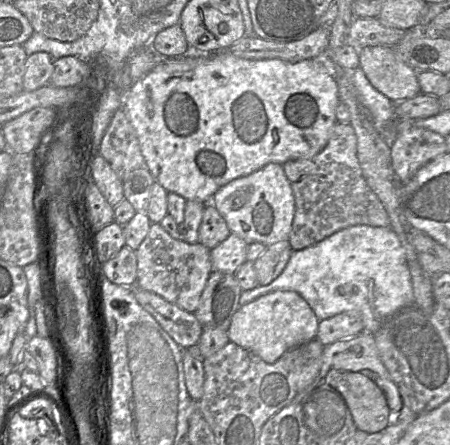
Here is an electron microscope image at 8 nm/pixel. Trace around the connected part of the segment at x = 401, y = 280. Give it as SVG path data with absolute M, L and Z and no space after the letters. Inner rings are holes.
M355 225L326 237L314 245L293 250L281 274L270 284L241 292L239 305L243 306L266 293L282 290L295 291L309 304L318 320L340 313L357 313L364 327L363 332L374 334L382 321L397 311L414 305L411 276L405 250L391 227Z

